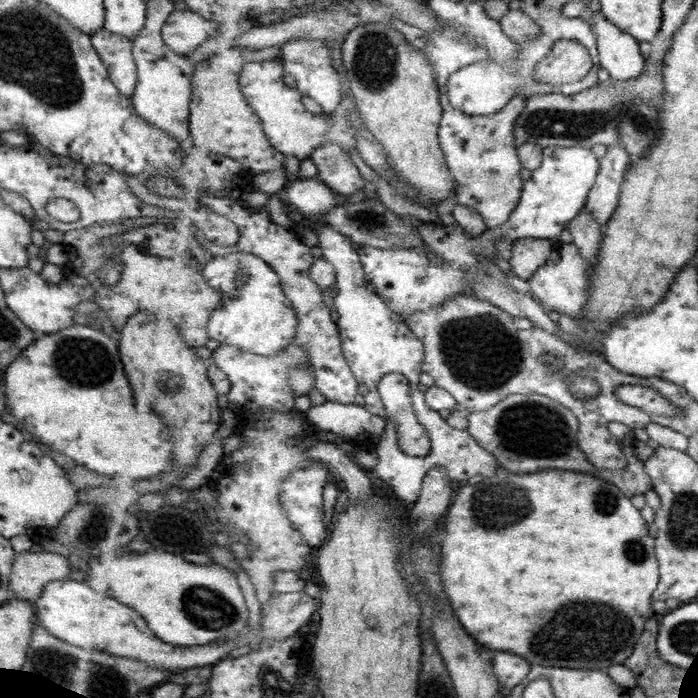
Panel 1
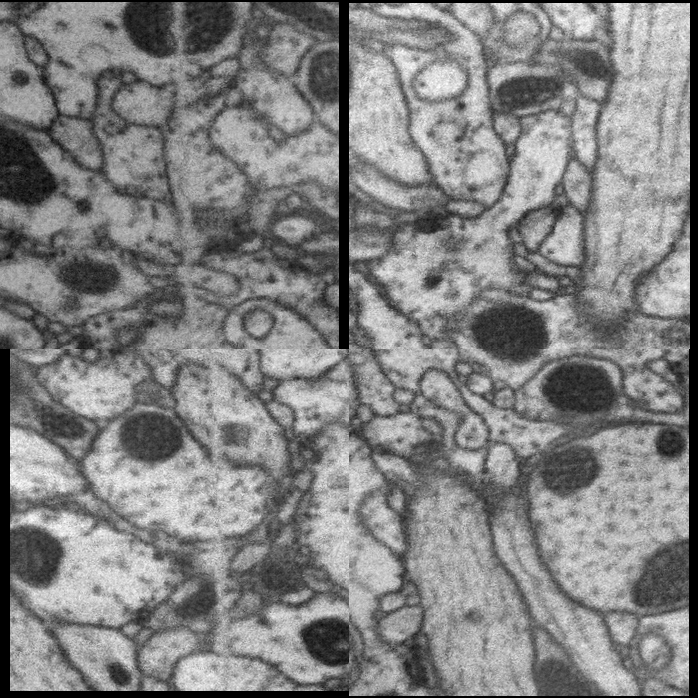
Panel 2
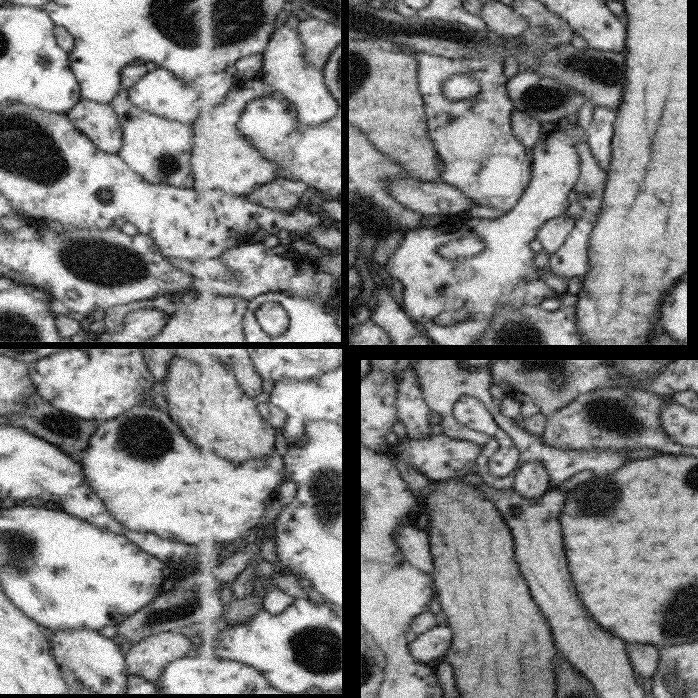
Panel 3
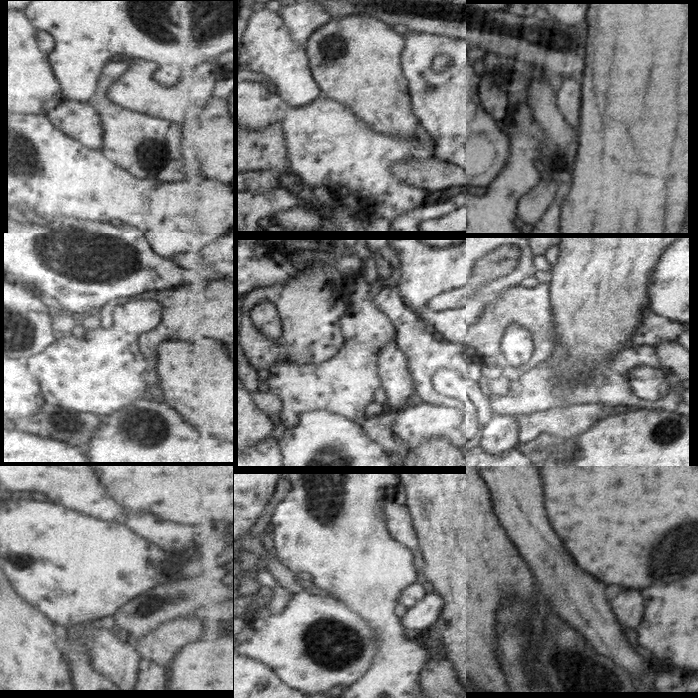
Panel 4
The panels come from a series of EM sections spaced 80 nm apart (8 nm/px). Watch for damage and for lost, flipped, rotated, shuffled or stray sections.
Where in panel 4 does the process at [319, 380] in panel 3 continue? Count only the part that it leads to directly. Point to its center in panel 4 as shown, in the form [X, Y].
[346, 384]

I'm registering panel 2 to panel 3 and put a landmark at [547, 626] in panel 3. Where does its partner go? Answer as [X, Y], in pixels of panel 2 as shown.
[524, 598]

